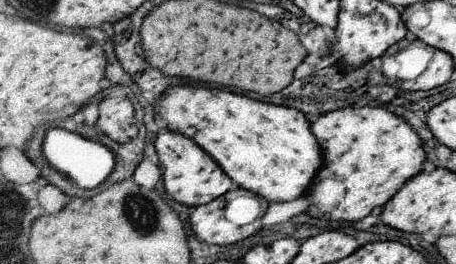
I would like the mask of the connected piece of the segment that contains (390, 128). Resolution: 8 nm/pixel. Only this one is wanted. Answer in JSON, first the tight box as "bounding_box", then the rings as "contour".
{"bounding_box":[307,106,428,221],"contour":[[[360,106],[355,108],[341,108],[324,113],[311,122],[314,136],[318,139],[322,153],[323,165],[321,171],[314,177],[310,185],[307,198],[309,200],[307,215],[319,217],[323,221],[359,221],[367,217],[375,207],[383,207],[423,169],[428,167],[426,153],[423,149],[421,137],[413,127],[409,127],[400,117],[391,111],[376,106]]]}

